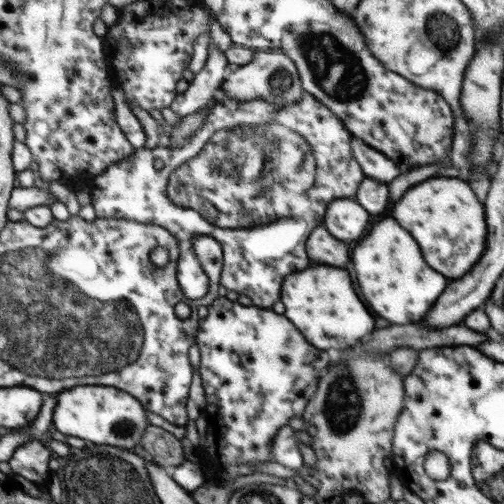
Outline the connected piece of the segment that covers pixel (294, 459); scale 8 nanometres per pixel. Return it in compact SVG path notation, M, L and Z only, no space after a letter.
M290 425L283 426L277 430L272 442L273 461L288 466L292 470L300 470L305 463L302 461L302 454L299 450L299 445L302 444L297 438L296 430Z

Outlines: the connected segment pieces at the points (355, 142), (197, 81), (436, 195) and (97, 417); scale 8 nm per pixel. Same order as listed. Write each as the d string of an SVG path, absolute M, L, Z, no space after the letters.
M350 137L350 146L356 162L368 178L390 183L403 171L403 167L398 162L374 150L362 139Z
M211 42L207 49L206 64L195 74L193 81L189 83L188 89L181 94L181 97L169 106L177 116L185 117L212 105L216 100L217 90L222 88L225 80L224 72L230 63L225 53L220 51L214 42Z
M458 177L432 178L410 188L402 200L394 204L392 216L414 236L424 260L446 278L464 276L486 248L484 206L470 186Z
M78 386L72 390L64 390L58 394L56 408L53 412L53 424L57 436L76 437L96 445L116 446L120 449L140 448L145 430L151 425L146 418L146 407L134 395L111 386Z

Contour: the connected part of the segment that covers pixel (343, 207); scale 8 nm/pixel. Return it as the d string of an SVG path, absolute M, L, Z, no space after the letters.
M338 198L330 203L326 210L324 226L334 234L334 238L342 242L350 242L362 238L370 222L370 214L354 200Z

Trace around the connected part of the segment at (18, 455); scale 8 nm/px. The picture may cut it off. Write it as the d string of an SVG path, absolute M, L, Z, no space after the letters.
M31 438L18 446L8 461L14 474L23 476L38 487L47 488L51 472L48 462L52 456L54 452L47 444Z

